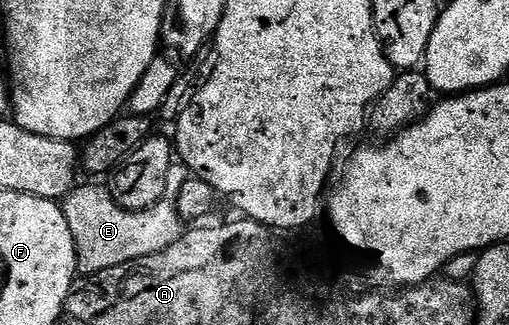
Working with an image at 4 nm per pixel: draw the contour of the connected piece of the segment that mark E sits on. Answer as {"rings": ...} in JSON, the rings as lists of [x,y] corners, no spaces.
{"rings":[[[175,163],[171,171],[167,171],[164,197],[150,209],[124,209],[115,203],[108,188],[100,189],[97,183],[78,184],[63,201],[67,227],[71,227],[77,248],[78,270],[82,274],[98,273],[131,259],[143,259],[143,255],[155,255],[163,251],[163,247],[171,247],[183,232],[183,223],[175,211],[173,200],[175,195],[179,195],[179,187],[183,187],[186,176],[185,166]]]}

